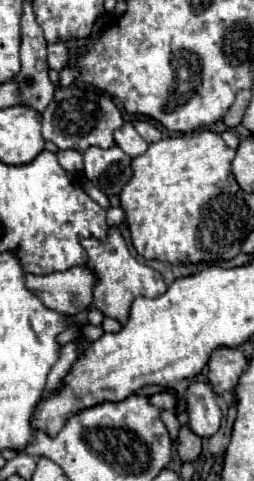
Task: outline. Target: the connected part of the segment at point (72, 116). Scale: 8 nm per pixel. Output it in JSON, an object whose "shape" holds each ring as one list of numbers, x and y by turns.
{"shape":[[73,83,69,87,57,87,53,101,41,115,43,139,55,143,59,149,75,149,83,153,85,149,97,145,101,149,113,147,113,133,125,125,125,115,113,101,113,97,97,87]]}

